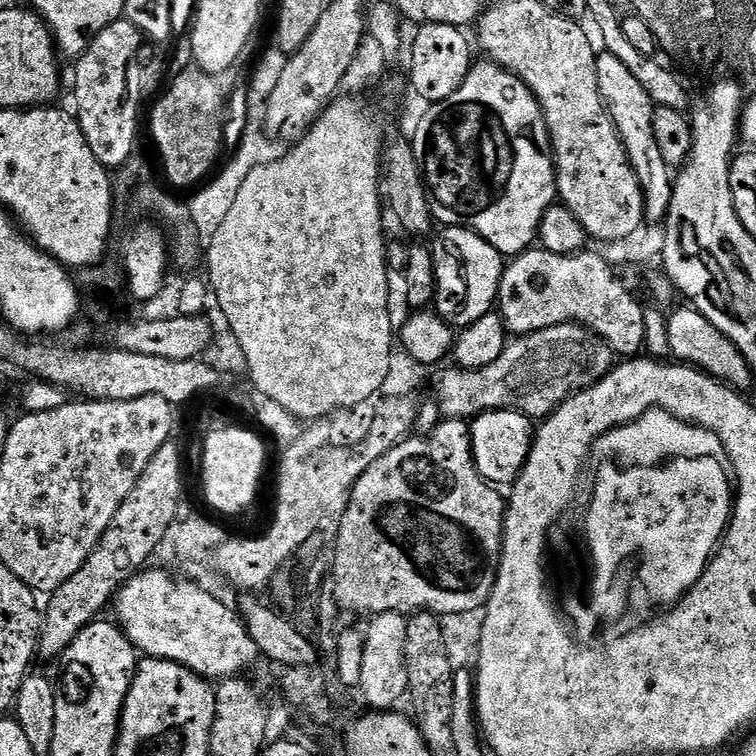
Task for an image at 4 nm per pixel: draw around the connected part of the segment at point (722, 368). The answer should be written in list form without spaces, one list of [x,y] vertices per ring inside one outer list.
[[[691,306],[684,307],[678,309],[673,316],[667,317],[670,334],[670,346],[667,351],[671,355],[676,355],[673,357],[677,361],[699,368],[701,372],[729,384],[731,388],[748,390],[754,380],[754,373],[750,370],[744,355],[738,350],[738,346],[734,346],[734,342],[730,342],[730,338],[726,338],[726,334],[722,334],[722,330],[718,330],[718,326],[709,322],[699,310]]]

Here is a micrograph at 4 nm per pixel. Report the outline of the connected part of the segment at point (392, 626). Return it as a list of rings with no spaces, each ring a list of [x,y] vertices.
[[[387,612],[373,617],[364,632],[364,650],[359,693],[373,711],[389,711],[409,695],[406,668],[406,632],[409,617],[402,612]]]

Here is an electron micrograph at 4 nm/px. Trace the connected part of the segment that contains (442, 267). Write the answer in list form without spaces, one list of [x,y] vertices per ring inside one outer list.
[[[448,226],[430,244],[436,275],[434,308],[447,324],[456,330],[469,328],[478,318],[493,311],[500,295],[500,279],[506,267],[505,257],[490,242],[470,228]]]

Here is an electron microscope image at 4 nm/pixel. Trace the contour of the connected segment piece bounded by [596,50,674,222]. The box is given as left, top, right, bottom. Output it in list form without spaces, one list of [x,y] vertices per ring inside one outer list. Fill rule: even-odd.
[[[604,50],[597,55],[596,73],[604,109],[618,130],[622,146],[630,158],[630,166],[644,191],[644,215],[649,221],[663,221],[668,214],[668,203],[672,197],[674,172],[668,167],[666,158],[662,158],[658,141],[654,138],[654,105],[650,95],[638,79],[630,74],[629,67],[610,52]]]

